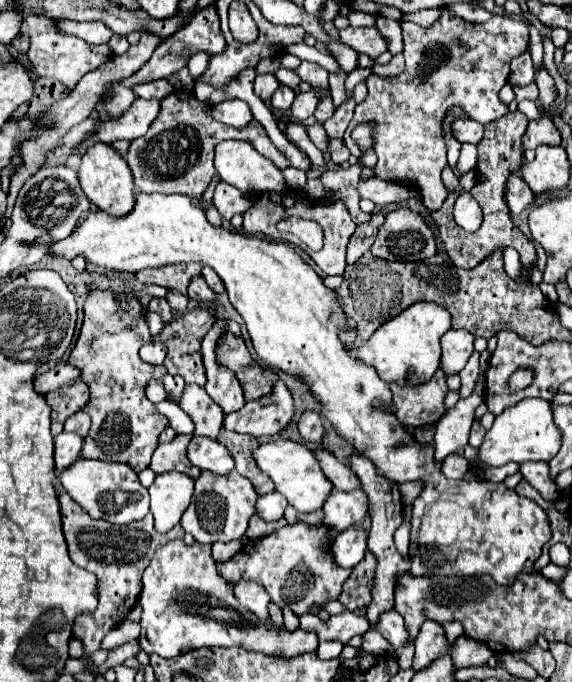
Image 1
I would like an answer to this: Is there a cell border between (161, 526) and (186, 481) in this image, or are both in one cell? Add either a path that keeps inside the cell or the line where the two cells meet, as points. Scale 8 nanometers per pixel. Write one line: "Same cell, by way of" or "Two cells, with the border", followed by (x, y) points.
Same cell, by way of (174, 504)

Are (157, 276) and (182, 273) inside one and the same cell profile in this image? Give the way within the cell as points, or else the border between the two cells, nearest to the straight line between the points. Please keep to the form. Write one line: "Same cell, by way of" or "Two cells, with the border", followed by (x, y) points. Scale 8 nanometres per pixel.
Same cell, by way of (169, 277)

